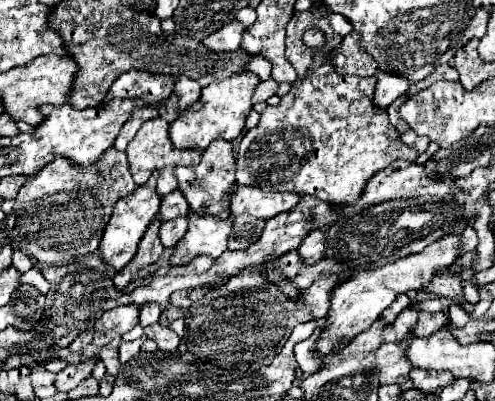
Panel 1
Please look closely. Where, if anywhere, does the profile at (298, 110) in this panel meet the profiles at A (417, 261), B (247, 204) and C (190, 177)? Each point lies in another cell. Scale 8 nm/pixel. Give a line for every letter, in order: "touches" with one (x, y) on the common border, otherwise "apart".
A: apart
B: touches (271, 190)
C: touches (235, 169)

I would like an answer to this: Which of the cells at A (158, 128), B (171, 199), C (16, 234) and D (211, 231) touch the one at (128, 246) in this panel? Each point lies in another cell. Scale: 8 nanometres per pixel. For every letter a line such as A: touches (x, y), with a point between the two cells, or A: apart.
A: touches (156, 183)
B: touches (159, 207)
C: touches (111, 214)
D: apart

